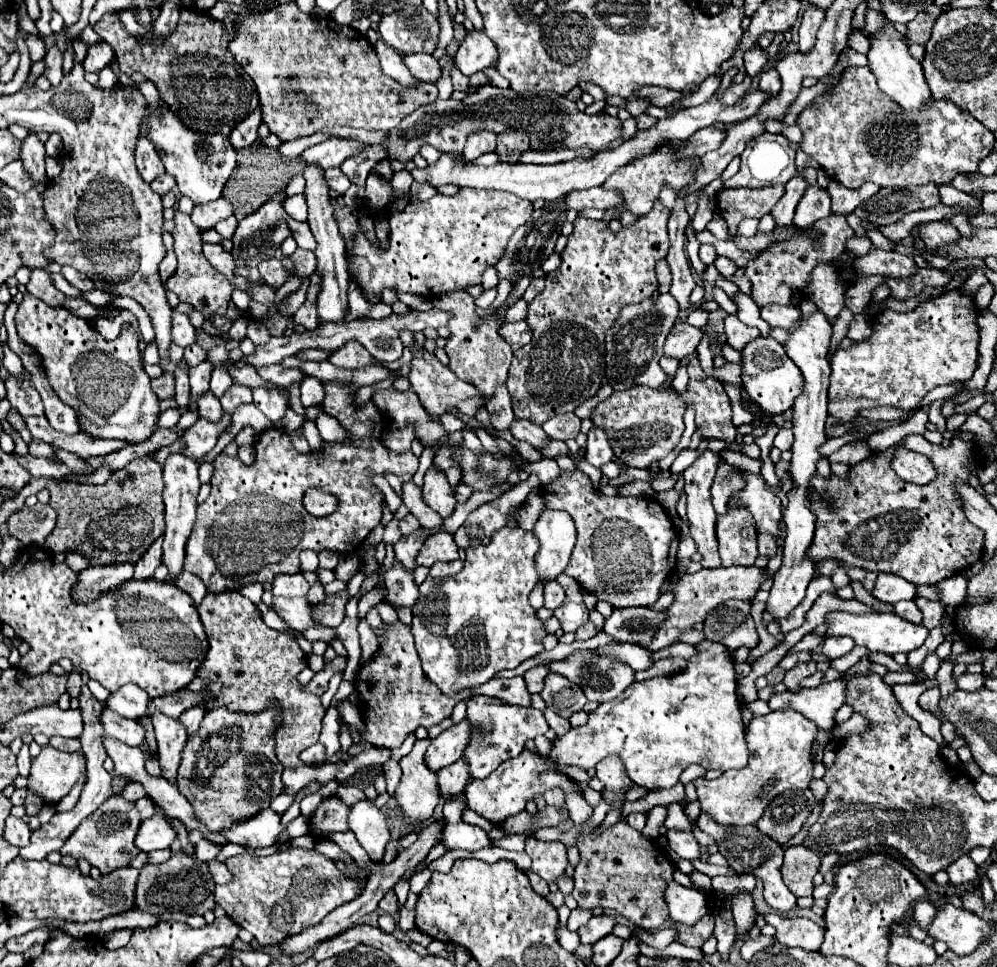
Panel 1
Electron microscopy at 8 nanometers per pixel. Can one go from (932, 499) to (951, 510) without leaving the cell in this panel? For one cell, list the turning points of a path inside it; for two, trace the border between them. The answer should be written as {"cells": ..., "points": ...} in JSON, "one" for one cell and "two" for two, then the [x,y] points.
{"cells":"one","points":[[944,503]]}

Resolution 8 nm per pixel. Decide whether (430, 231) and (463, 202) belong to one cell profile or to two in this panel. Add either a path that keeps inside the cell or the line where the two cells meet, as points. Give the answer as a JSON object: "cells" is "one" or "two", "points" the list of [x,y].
{"cells":"one","points":[[450,217]]}

